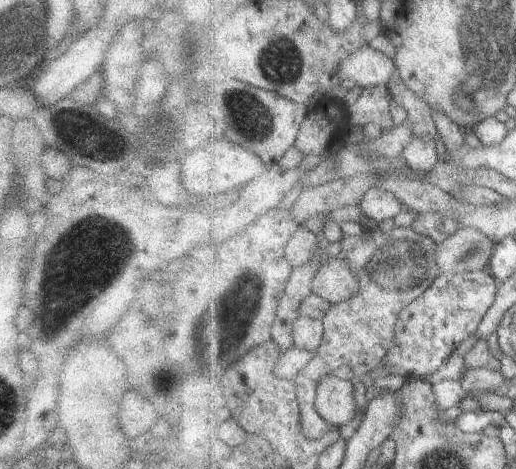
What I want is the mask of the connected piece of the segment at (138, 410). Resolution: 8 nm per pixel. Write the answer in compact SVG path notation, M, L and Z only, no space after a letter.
M128 391L124 395L120 405L120 425L128 439L134 439L152 429L156 419L156 409L144 395L136 391Z

